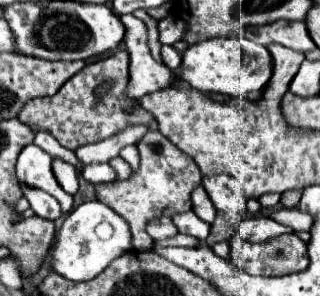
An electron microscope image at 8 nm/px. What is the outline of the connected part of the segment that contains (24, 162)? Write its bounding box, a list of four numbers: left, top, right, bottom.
[16,145,72,215]

